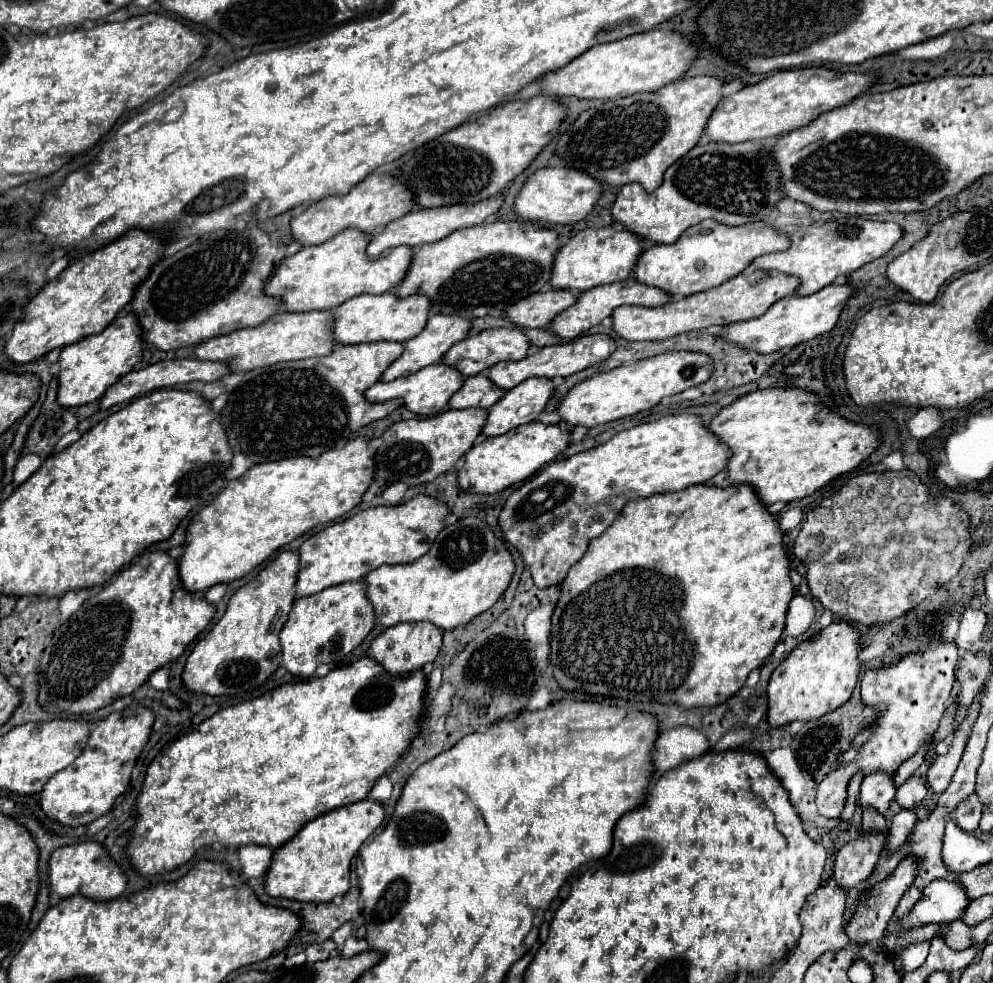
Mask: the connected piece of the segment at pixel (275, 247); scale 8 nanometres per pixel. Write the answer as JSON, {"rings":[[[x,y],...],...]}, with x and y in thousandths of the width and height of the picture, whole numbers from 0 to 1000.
{"rings":[[[249,230],[245,234],[219,234],[200,242],[196,248],[180,254],[178,258],[160,267],[152,281],[138,293],[132,307],[134,317],[140,321],[144,334],[144,346],[154,350],[158,356],[178,356],[186,352],[202,350],[210,344],[231,340],[241,334],[261,332],[283,315],[283,305],[267,299],[267,287],[277,275],[277,269],[283,269],[287,262],[289,250],[281,244],[275,244],[271,236],[261,230]]]}

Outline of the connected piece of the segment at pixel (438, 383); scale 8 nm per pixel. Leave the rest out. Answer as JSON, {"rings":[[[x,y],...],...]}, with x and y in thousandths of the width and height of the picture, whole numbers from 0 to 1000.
{"rings":[[[440,368],[440,370],[434,370],[430,374],[424,374],[422,378],[418,380],[412,380],[412,383],[404,383],[404,385],[398,385],[394,389],[380,389],[378,393],[374,393],[368,403],[372,409],[388,409],[388,407],[396,407],[396,405],[404,405],[408,409],[408,413],[418,419],[418,421],[426,421],[426,423],[434,423],[434,421],[440,421],[444,419],[452,405],[466,393],[468,385],[464,383],[462,376],[458,376],[456,372],[452,370],[446,370],[446,368]]]}

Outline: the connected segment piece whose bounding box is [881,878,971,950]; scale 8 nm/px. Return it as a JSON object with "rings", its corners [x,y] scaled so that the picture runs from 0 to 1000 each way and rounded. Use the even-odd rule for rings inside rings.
{"rings":[[[940,895],[932,905],[930,914],[921,920],[915,932],[911,934],[901,934],[897,944],[891,948],[887,960],[893,966],[899,966],[903,960],[903,950],[901,942],[907,944],[919,944],[927,940],[954,940],[960,936],[968,936],[974,922],[976,922],[976,911],[972,909],[972,903],[966,897],[960,895]]]}

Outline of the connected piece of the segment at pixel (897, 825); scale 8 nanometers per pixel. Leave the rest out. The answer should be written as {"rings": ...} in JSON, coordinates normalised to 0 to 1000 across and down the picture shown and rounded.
{"rings":[[[911,822],[905,828],[901,828],[897,842],[895,842],[895,848],[893,848],[893,865],[907,861],[913,855],[915,844],[919,844],[921,836],[923,836],[923,828],[917,822]]]}

